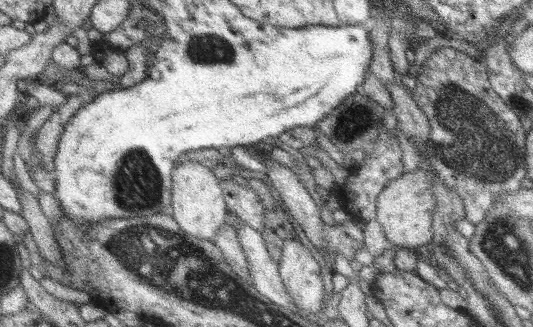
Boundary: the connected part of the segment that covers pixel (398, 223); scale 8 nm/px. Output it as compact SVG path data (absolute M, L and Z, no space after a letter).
M417 167L415 171L403 173L399 178L388 182L377 194L373 217L381 226L389 246L411 250L430 243L432 211L436 202L431 193L431 183L433 180L427 173L422 171L421 167Z

